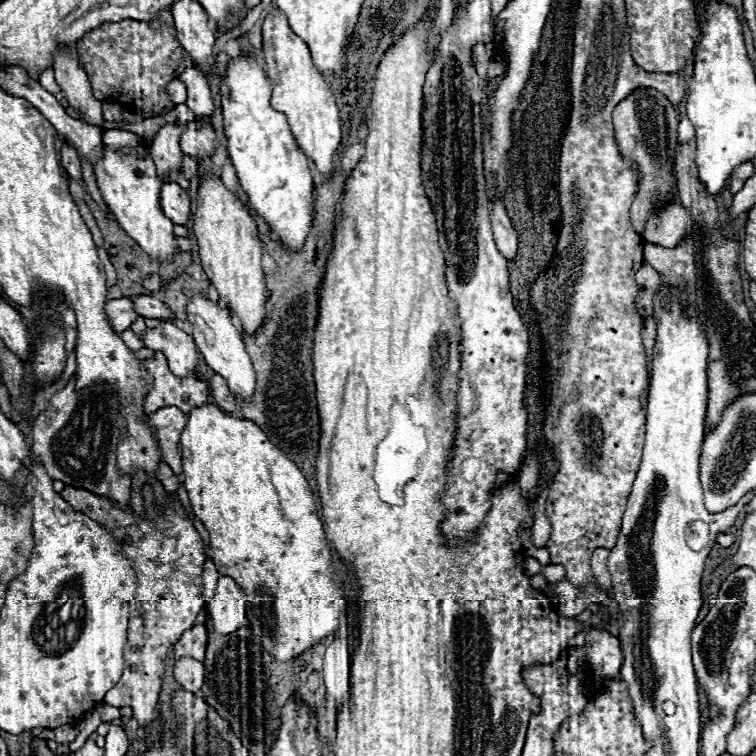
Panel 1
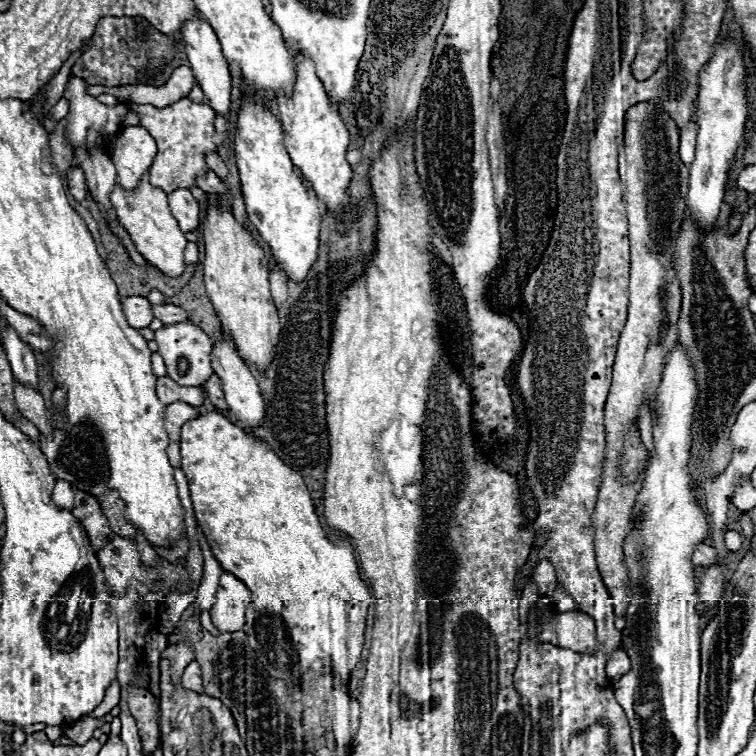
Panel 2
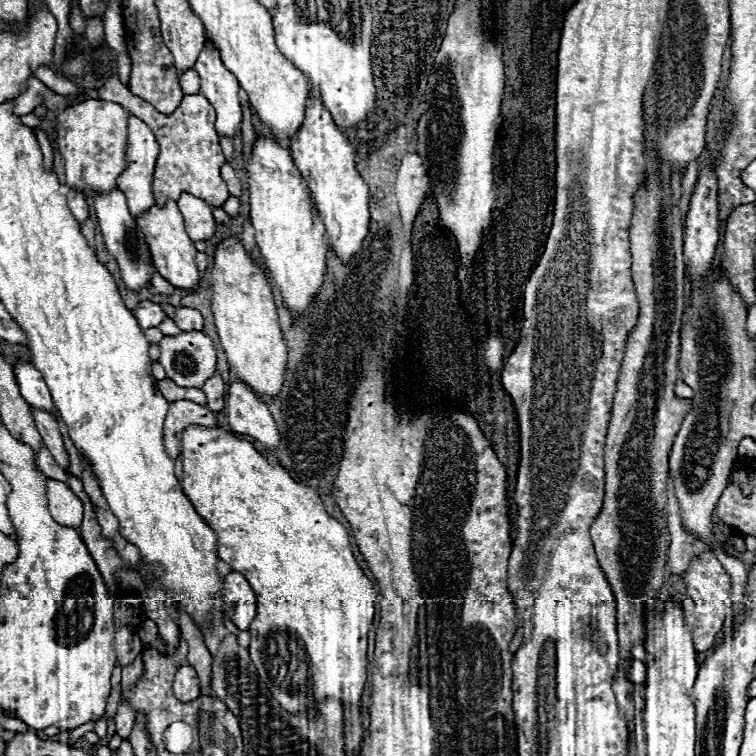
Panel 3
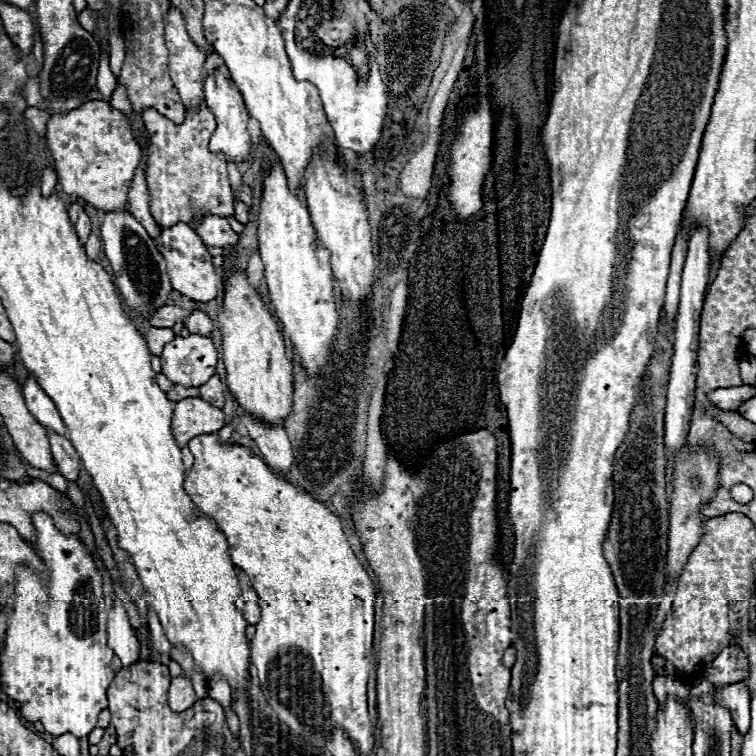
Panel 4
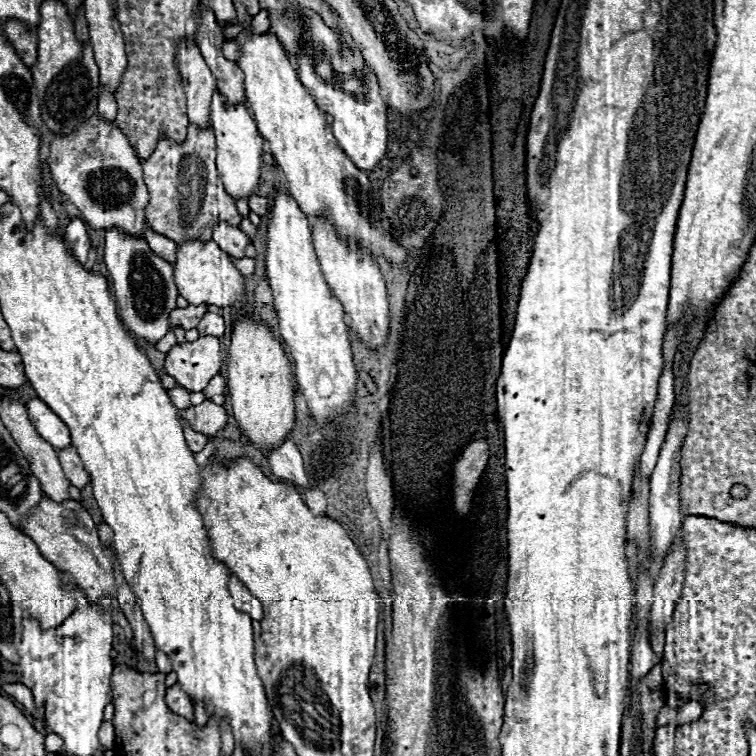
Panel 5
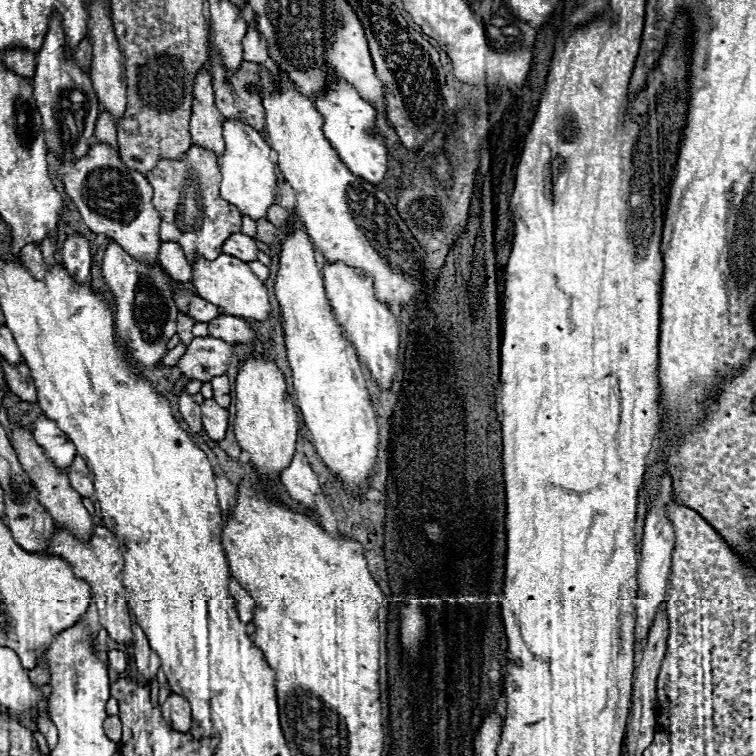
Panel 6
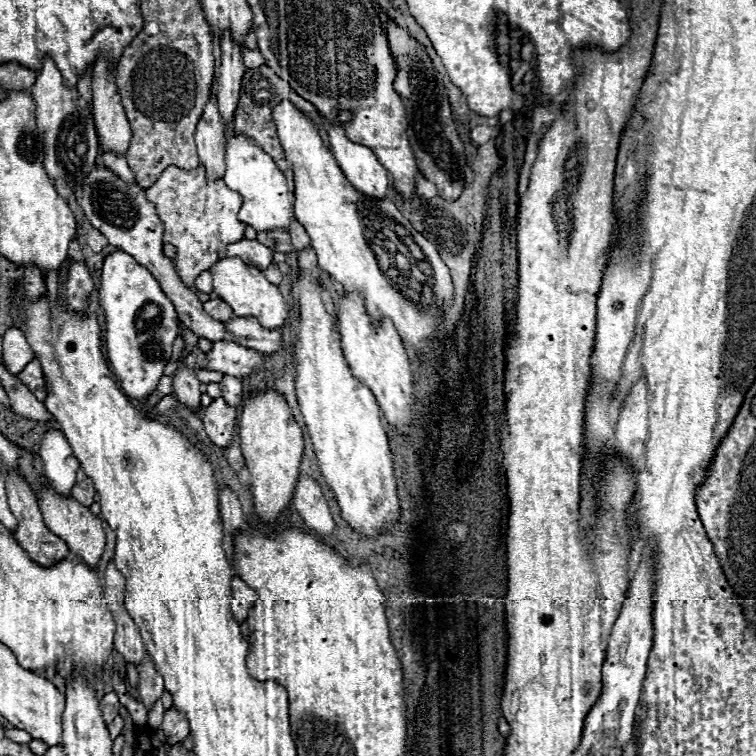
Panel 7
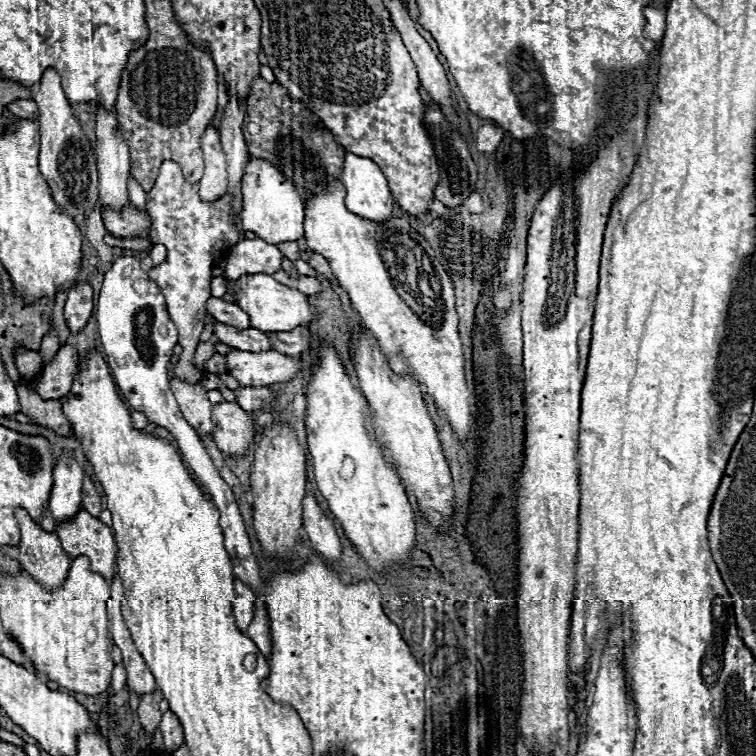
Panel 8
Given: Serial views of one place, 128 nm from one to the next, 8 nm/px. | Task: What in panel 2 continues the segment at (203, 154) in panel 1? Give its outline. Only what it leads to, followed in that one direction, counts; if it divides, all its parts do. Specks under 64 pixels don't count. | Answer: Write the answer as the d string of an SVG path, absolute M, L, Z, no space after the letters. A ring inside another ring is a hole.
M208 154L206 156L206 162L208 162L208 166L218 174L218 178L226 178L226 174L228 174L228 170L226 170L226 164L222 162L222 158L218 156L218 154Z

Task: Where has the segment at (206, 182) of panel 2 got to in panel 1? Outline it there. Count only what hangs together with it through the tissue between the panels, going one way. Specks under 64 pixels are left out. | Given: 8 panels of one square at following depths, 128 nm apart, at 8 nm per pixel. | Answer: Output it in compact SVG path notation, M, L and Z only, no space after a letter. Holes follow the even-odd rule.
M184 156L182 163L183 174L188 180L196 178L199 174L199 165L192 157Z

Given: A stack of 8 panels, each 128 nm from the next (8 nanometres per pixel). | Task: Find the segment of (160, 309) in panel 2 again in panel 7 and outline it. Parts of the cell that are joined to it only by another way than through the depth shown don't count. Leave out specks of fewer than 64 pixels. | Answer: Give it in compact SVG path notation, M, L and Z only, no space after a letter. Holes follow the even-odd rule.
M232 318L224 322L232 334L236 334L236 342L240 346L248 346L260 350L262 354L274 354L284 348L280 330L264 330L254 318Z

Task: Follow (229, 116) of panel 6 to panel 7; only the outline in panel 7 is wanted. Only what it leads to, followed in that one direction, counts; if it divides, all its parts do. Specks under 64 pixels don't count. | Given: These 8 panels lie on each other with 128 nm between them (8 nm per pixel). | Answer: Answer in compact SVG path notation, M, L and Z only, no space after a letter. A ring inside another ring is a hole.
M260 66L260 68L254 68L254 70L246 70L244 74L244 84L242 84L242 92L240 92L240 102L238 102L238 108L236 108L236 114L234 114L234 134L244 134L246 138L250 138L256 146L260 146L264 152L268 152L276 162L278 160L284 160L284 150L282 150L282 144L280 144L280 138L276 134L276 122L272 118L272 110L282 102L282 100L290 100L292 104L296 104L298 110L302 110L316 126L318 126L318 132L324 140L324 144L330 148L330 140L328 140L328 132L322 124L322 118L318 116L318 110L304 98L300 98L290 86L288 82L284 82L282 78L278 78L268 66Z

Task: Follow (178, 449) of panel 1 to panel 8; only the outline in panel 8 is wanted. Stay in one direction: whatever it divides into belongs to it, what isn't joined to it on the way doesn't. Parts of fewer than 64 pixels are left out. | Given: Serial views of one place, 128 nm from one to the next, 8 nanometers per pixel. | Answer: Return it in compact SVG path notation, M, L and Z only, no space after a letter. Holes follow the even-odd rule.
M236 402L216 404L212 412L214 442L224 456L244 456L258 440L262 426Z

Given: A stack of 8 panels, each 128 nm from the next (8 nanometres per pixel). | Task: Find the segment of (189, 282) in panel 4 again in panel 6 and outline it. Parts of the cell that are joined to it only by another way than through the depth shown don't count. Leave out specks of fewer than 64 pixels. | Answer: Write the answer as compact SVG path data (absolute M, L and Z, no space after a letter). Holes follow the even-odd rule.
M220 254L216 260L196 260L192 264L194 276L192 276L192 286L196 294L216 306L220 306L226 314L236 314L240 318L248 320L258 320L264 322L270 318L272 304L268 300L268 290L264 282L250 270L250 266L234 256Z

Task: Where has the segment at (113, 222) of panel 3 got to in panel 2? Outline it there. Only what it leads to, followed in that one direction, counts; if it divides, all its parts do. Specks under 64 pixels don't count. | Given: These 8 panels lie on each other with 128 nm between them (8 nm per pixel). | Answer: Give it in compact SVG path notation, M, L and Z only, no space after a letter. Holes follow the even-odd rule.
M90 150L88 154L80 152L76 156L82 164L80 168L84 170L88 190L94 202L100 206L104 220L110 224L112 220L116 220L116 210L110 202L110 194L116 186L116 168L106 154L100 154L100 150Z

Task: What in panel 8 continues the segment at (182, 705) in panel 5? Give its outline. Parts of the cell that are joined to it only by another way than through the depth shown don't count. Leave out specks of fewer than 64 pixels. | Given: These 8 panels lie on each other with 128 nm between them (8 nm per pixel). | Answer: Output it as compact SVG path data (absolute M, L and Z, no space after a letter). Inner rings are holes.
M166 712L166 714L162 716L160 732L162 732L162 736L164 736L164 746L166 746L170 752L178 750L178 748L184 744L182 726L180 726L178 718L176 718L172 712Z

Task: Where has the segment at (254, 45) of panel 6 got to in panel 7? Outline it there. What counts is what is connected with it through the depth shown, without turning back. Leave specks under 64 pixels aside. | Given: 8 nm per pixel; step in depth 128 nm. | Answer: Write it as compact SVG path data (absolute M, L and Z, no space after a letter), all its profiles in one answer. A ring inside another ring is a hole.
M244 48L244 66L246 66L248 70L260 68L260 66L264 66L264 64L266 64L266 60L262 58L262 54L260 54L258 50L248 50L248 48Z

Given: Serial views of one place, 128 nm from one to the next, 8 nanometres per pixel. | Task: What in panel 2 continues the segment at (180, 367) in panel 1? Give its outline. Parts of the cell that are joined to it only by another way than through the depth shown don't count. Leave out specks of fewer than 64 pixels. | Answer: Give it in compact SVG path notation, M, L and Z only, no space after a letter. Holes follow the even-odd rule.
M172 324L172 326L164 326L162 330L156 330L156 342L158 342L158 352L164 358L164 364L168 368L168 376L178 382L180 386L202 386L212 374L212 364L210 364L210 354L212 354L212 340L210 336L194 326L194 324ZM186 358L188 360L188 370L180 372L178 370L178 360Z

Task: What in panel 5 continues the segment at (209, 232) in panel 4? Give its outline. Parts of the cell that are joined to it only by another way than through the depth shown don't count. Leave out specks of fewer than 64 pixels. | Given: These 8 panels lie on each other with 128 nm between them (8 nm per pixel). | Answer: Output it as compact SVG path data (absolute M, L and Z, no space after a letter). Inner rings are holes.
M220 222L214 232L212 232L212 240L224 250L228 252L232 258L244 258L244 248L250 244L250 238L240 230L240 228L232 228L224 222Z

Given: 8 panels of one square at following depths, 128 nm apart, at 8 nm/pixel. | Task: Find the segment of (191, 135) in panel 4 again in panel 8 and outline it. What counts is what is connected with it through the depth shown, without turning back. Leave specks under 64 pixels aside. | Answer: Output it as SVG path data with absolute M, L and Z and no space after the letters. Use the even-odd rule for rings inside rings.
M164 160L154 188L148 192L148 214L152 220L150 240L152 244L164 244L168 258L164 264L148 270L148 276L160 286L166 296L168 312L174 324L178 326L178 342L182 344L180 362L174 368L174 376L198 382L202 376L192 366L194 350L198 338L204 330L206 320L206 302L210 294L212 266L226 254L226 250L238 242L242 230L232 228L230 224L230 194L220 200L206 204L198 196L198 184L188 184L180 172L180 166L172 160Z

